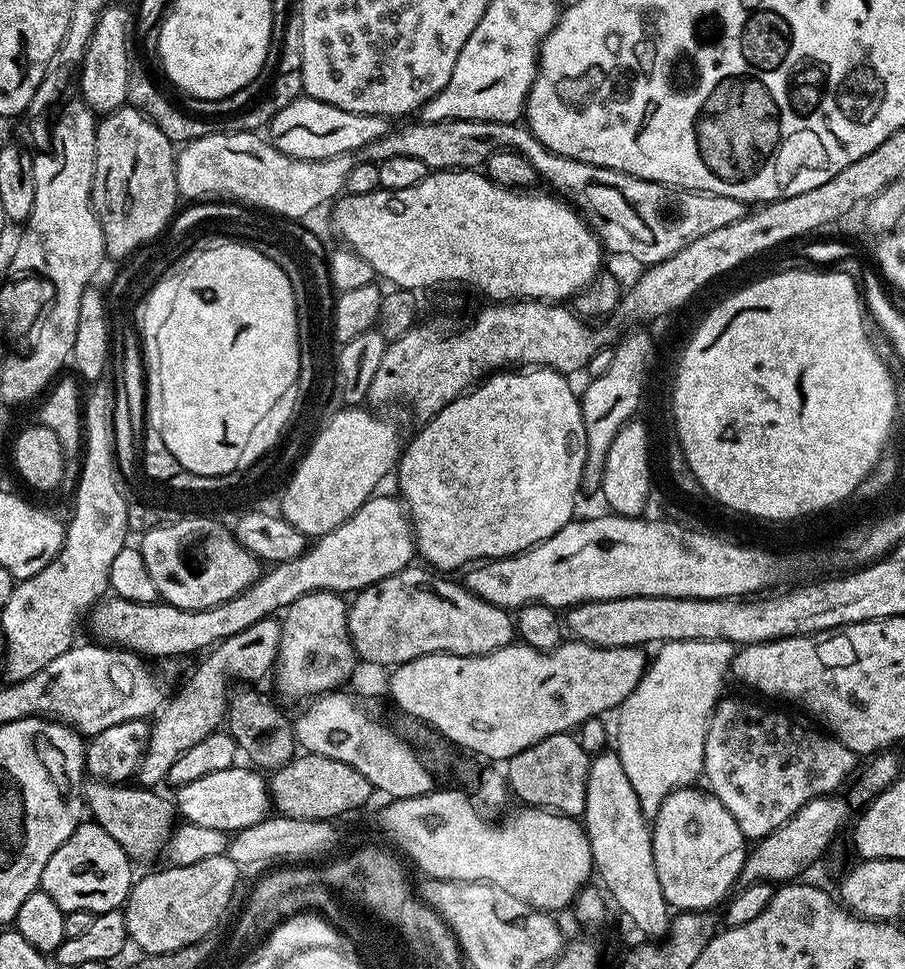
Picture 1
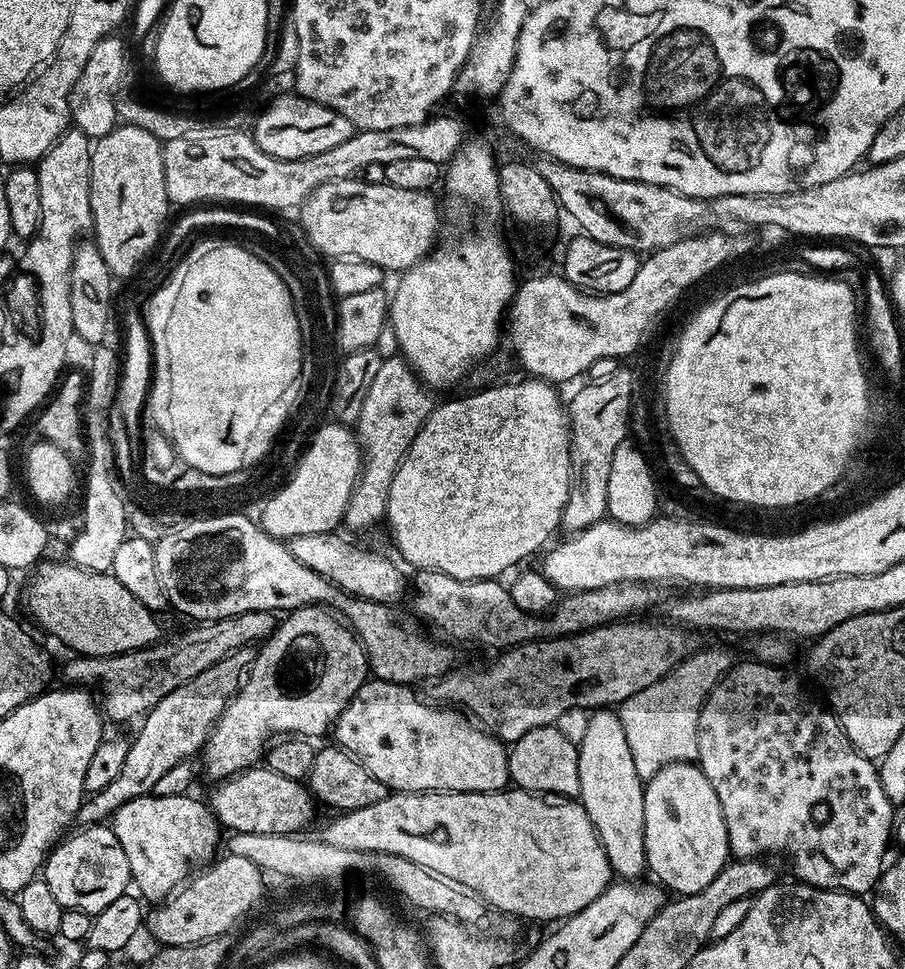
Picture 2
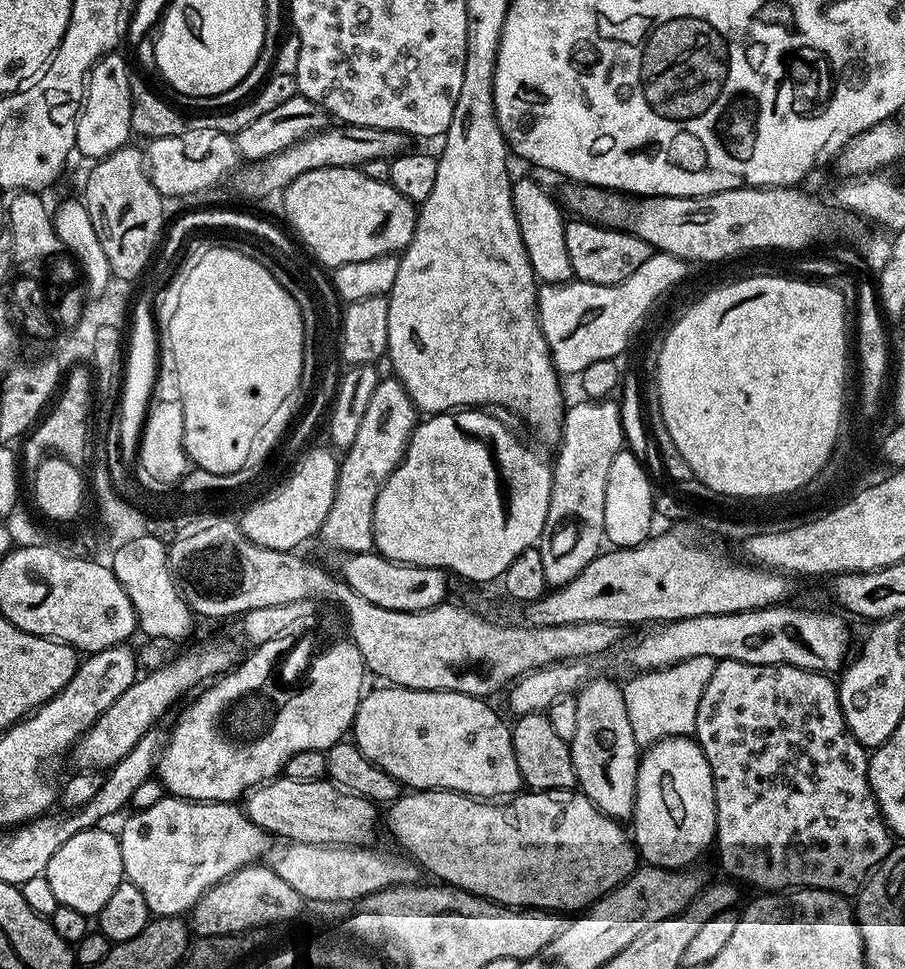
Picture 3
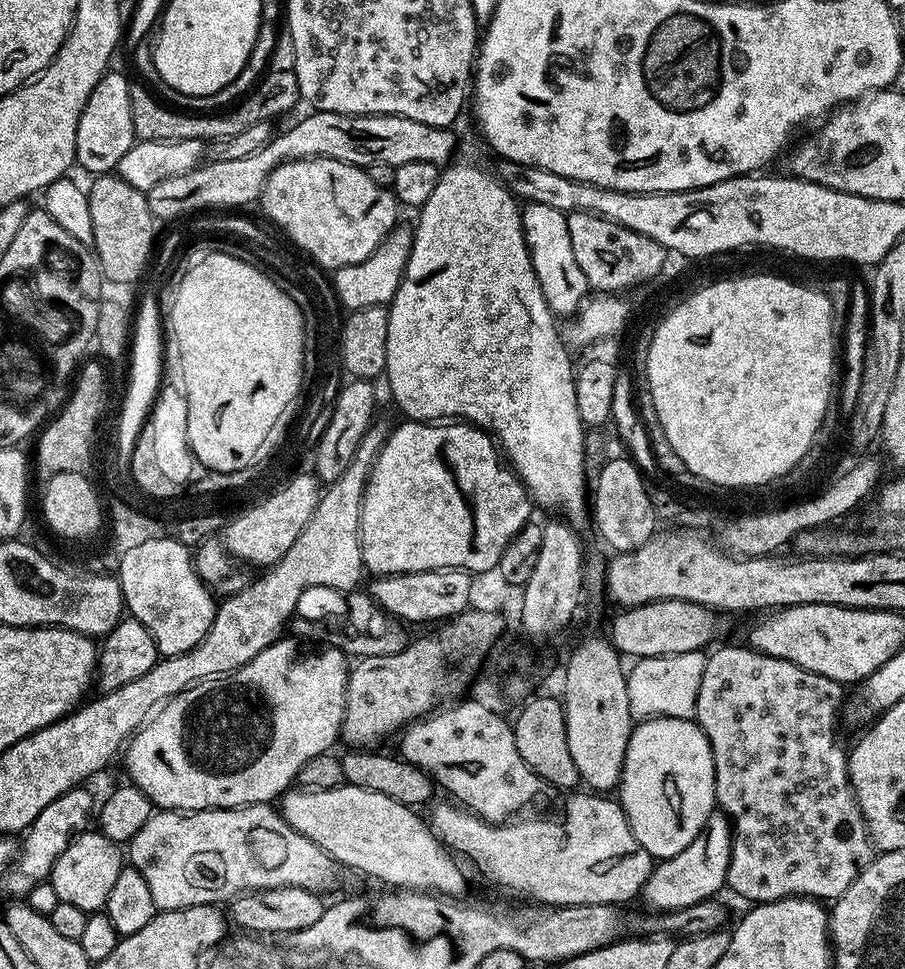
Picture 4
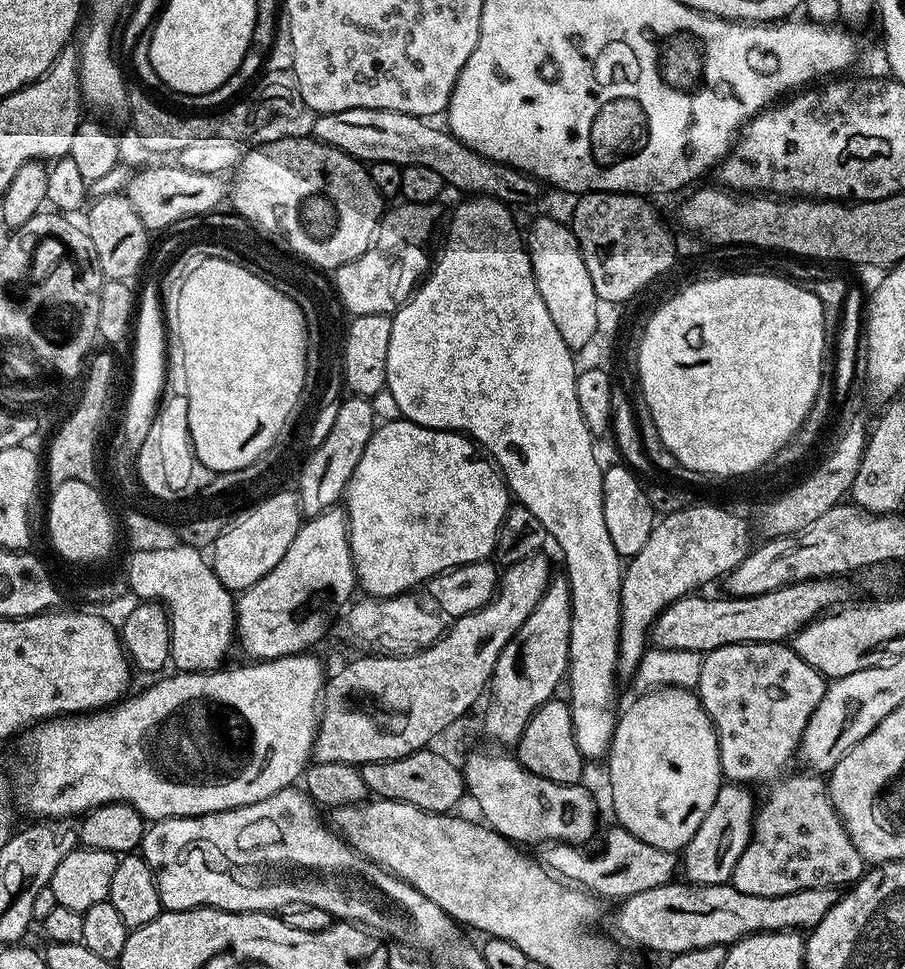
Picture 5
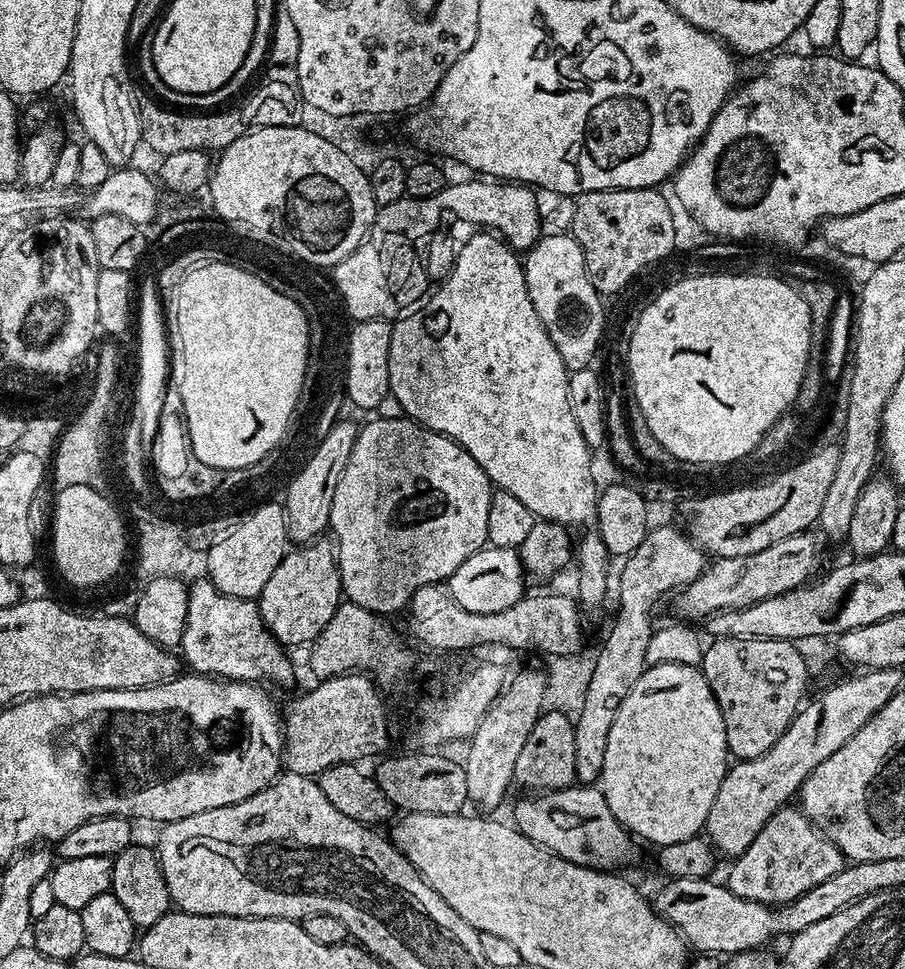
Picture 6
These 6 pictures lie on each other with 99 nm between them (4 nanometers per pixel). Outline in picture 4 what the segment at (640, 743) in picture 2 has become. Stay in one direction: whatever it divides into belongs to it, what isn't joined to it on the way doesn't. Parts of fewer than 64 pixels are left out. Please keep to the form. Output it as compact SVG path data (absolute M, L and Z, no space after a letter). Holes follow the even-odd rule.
M704 652L670 654L658 658L642 658L627 669L630 714L637 721L651 720L653 716L693 719L698 702L698 686L702 686L702 674L706 671L707 655Z

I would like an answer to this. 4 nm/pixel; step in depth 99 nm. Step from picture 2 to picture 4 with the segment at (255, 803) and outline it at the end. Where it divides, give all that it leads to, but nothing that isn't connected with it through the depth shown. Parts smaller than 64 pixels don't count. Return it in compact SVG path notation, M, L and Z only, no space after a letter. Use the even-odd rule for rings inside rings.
M345 783L330 790L289 790L279 801L278 811L290 827L298 830L298 834L310 838L310 842L317 844L337 865L344 867L345 864L356 872L377 876L384 886L396 890L430 892L453 898L465 895L464 876L459 866L451 860L453 857L449 849L433 834L425 817L423 820L416 813L419 811L402 802L394 802L394 798L386 798L386 794L374 794L374 790L362 790L362 786Z

